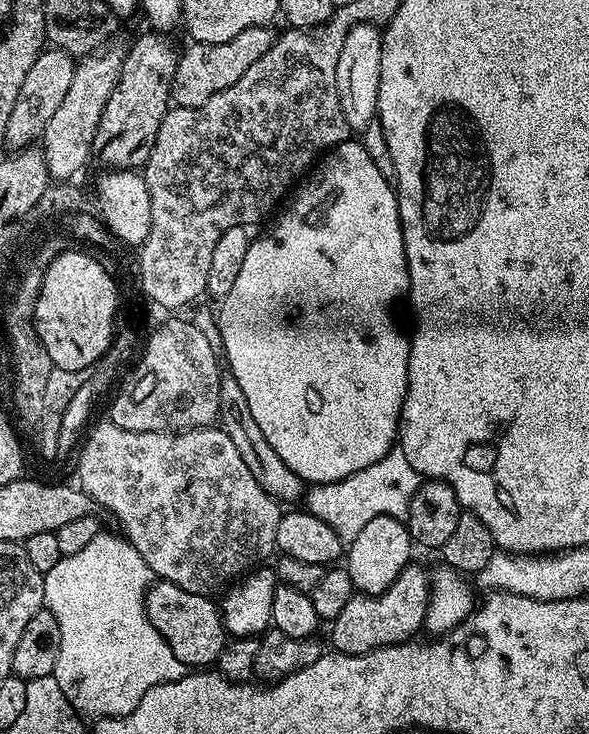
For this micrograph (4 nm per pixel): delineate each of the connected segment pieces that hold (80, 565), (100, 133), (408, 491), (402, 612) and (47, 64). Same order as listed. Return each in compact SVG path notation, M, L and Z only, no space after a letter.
M102 530L78 550L78 554L61 556L54 570L44 573L44 602L47 611L58 618L58 662L54 673L62 694L81 717L107 718L125 716L142 702L146 690L182 678L186 666L164 641L144 612L144 594L154 577L146 566L146 558L134 550L127 538Z
M148 30L124 55L120 81L114 86L114 94L110 94L110 102L106 102L92 143L95 163L100 163L101 169L140 170L150 158L158 126L162 126L162 118L170 107L172 82L176 79L178 52L164 40L167 39L161 33Z
M393 446L378 462L358 470L338 482L314 484L304 492L303 507L310 514L322 518L339 534L341 541L351 542L373 518L389 516L395 520L407 521L411 498L418 490L422 478L410 466L406 454L398 446Z
M409 562L394 578L394 582L385 592L377 596L353 594L350 602L338 614L336 620L331 621L331 647L338 652L366 654L375 648L385 648L391 644L402 644L413 639L416 631L425 625L425 614L429 600L430 576L416 565Z
M48 46L41 52L40 57L30 66L30 71L26 73L26 82L22 82L22 90L18 93L18 102L14 102L14 111L10 114L10 123L6 126L6 134L2 137L2 144L8 150L19 150L32 145L41 139L46 130L46 122L50 122L50 117L54 115L54 110L58 110L58 105L62 103L62 98L66 98L66 90L70 90L70 82L74 78L74 70L77 61L72 60L68 52L63 52L63 47Z

